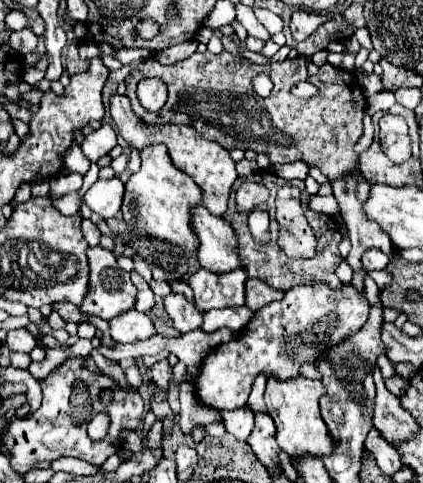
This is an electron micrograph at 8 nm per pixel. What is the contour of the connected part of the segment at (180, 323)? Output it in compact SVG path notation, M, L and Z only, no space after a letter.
M170 293L164 297L164 311L170 319L170 325L178 333L188 333L194 329L200 329L202 313L180 293Z

